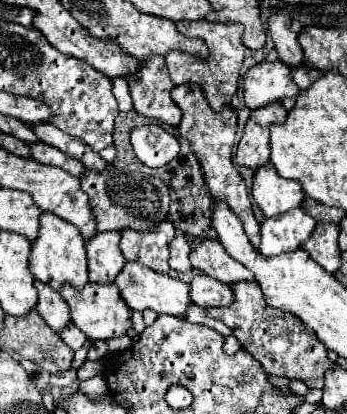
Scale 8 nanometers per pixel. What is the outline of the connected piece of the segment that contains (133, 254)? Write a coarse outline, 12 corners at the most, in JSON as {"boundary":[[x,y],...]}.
{"boundary":[[175,228],[121,230],[125,260],[159,274],[169,272]]}

